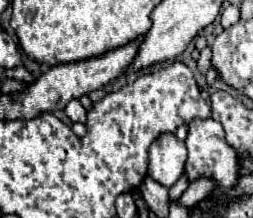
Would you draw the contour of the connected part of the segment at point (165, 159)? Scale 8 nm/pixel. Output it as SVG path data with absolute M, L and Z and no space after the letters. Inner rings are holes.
M161 134L149 148L149 176L165 188L171 188L183 174L187 160L185 142L175 134Z

